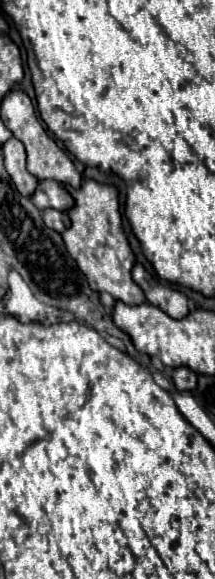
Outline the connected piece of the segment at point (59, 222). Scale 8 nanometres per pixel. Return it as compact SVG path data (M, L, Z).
M46 209L44 211L44 215L42 215L42 219L44 219L44 223L46 223L46 227L50 227L50 229L54 229L54 231L58 231L58 233L62 233L70 223L70 219L68 219L68 215L66 213L62 213L62 211L56 211L56 209Z

